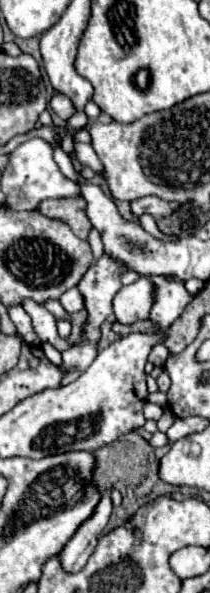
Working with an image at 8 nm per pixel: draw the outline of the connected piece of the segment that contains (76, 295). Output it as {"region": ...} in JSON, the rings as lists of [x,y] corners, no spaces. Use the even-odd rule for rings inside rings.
{"region":[[[77,287],[67,290],[67,292],[59,298],[59,302],[63,304],[63,308],[65,308],[67,312],[79,312],[79,310],[85,308],[85,304],[83,304],[83,300],[81,300],[81,294]]]}

